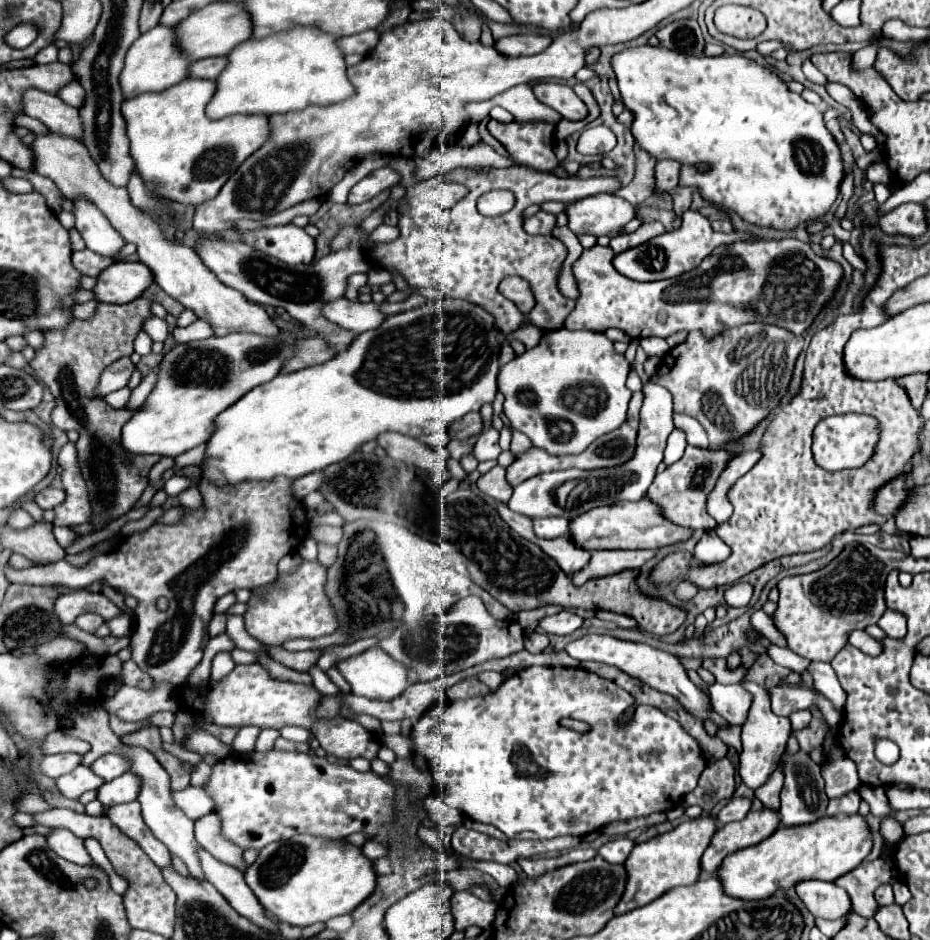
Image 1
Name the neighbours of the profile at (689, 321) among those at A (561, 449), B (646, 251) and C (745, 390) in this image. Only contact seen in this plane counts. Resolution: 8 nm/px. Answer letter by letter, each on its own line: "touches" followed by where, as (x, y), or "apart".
A: touches (583, 330)
B: touches (654, 280)
C: touches (745, 323)

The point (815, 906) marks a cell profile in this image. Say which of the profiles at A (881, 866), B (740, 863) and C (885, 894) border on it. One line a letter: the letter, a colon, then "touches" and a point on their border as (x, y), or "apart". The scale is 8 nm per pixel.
A: touches (846, 891)
B: touches (813, 879)
C: apart

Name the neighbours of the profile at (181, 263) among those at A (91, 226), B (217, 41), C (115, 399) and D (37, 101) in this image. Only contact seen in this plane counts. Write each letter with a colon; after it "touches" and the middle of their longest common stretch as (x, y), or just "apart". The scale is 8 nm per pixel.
A: touches (104, 216)
B: apart
C: apart
D: touches (67, 137)

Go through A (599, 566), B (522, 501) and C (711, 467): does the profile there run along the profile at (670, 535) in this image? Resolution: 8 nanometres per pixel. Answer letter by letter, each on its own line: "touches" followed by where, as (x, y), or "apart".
A: touches (625, 549)
B: touches (607, 505)
C: touches (666, 516)

